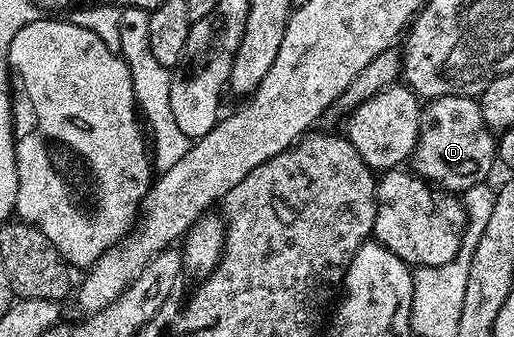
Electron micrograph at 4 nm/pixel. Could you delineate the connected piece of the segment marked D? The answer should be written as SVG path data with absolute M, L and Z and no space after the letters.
M442 95L441 97L437 97L436 99L432 99L422 104L419 113L419 136L417 137L417 145L413 149L413 153L409 160L409 167L420 179L426 179L428 183L434 185L436 188L442 189L444 192L462 193L468 191L473 185L484 182L484 180L488 178L486 175L490 173L491 166L496 166L497 163L497 156L495 154L496 142L496 136L485 125L485 117L481 117L478 98L469 95Z

